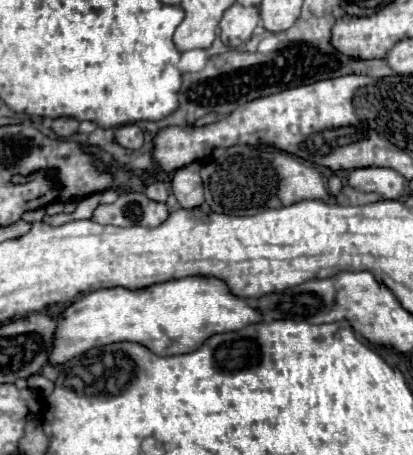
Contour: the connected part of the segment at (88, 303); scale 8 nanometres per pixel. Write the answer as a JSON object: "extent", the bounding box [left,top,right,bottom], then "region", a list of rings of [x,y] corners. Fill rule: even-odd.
{"extent":[48,276,260,366],"region":[[[192,276],[154,284],[142,290],[96,290],[84,294],[64,312],[54,316],[54,320],[56,332],[48,362],[52,366],[60,366],[90,348],[114,342],[136,342],[158,356],[188,354],[200,348],[212,334],[240,330],[252,322],[258,322],[260,316],[242,298],[232,296],[222,280]]]}

